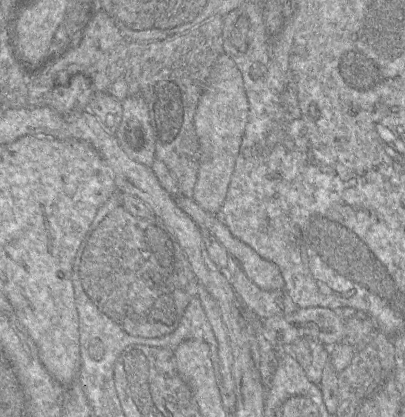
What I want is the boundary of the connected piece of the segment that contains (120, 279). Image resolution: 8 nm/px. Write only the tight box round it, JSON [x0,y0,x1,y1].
[79,205,199,338]

